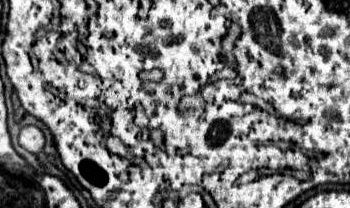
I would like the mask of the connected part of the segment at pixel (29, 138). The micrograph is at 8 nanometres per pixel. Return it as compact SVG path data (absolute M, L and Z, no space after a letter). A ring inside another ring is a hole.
M25 126L19 134L19 144L29 152L41 152L45 146L45 134L37 126Z

